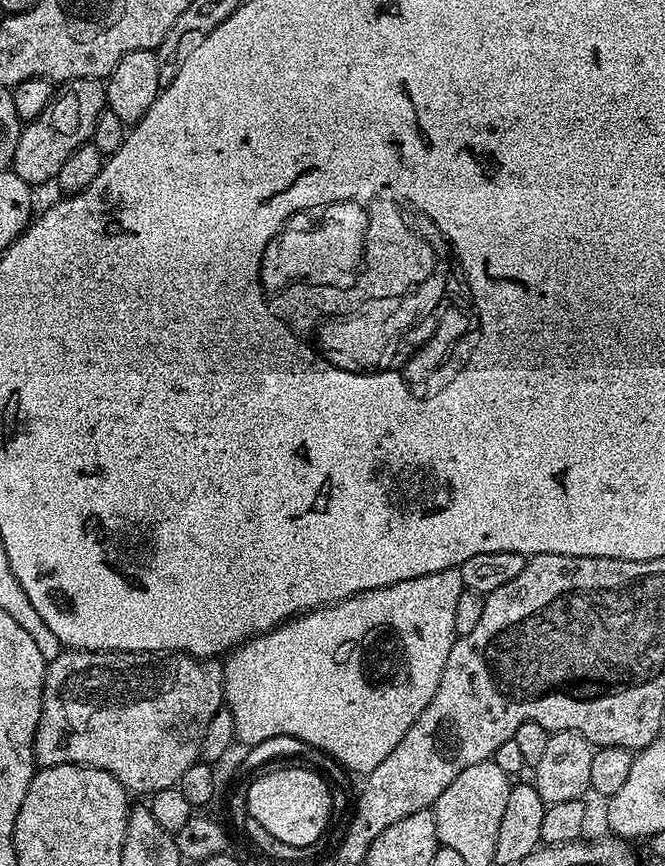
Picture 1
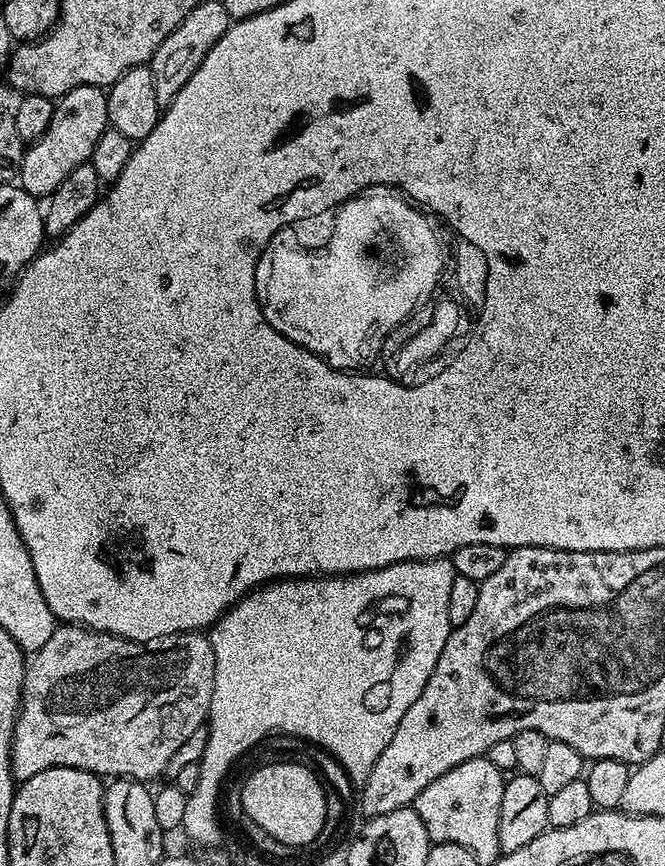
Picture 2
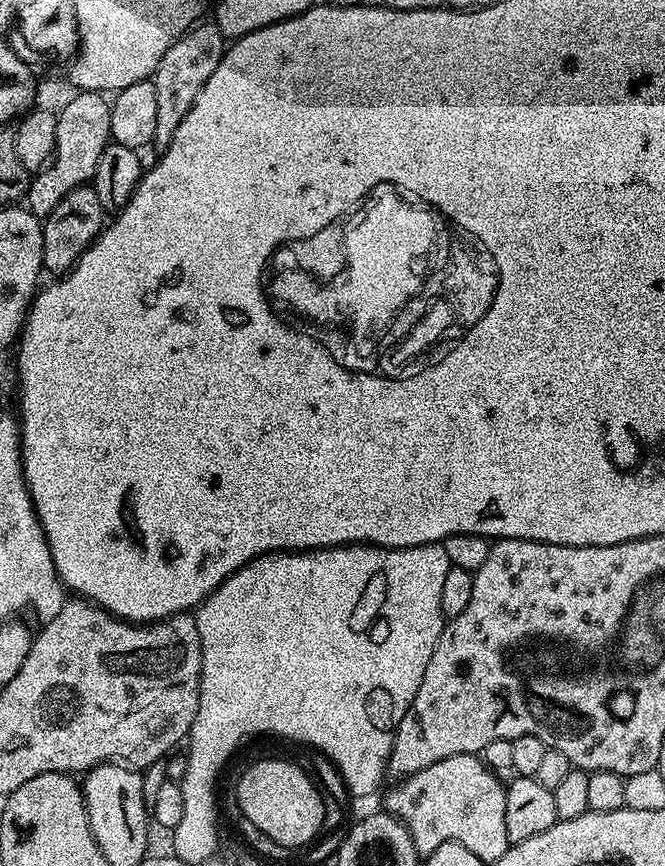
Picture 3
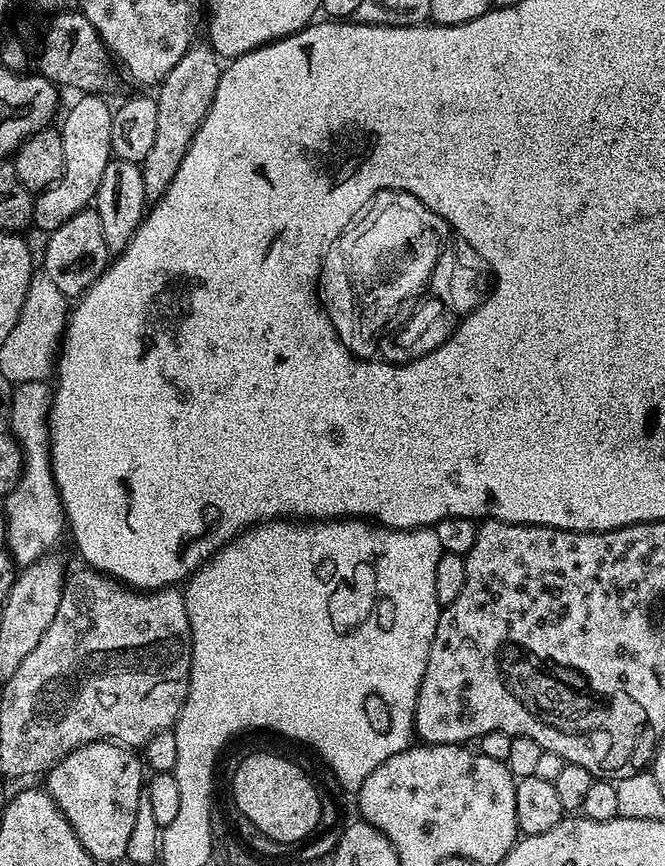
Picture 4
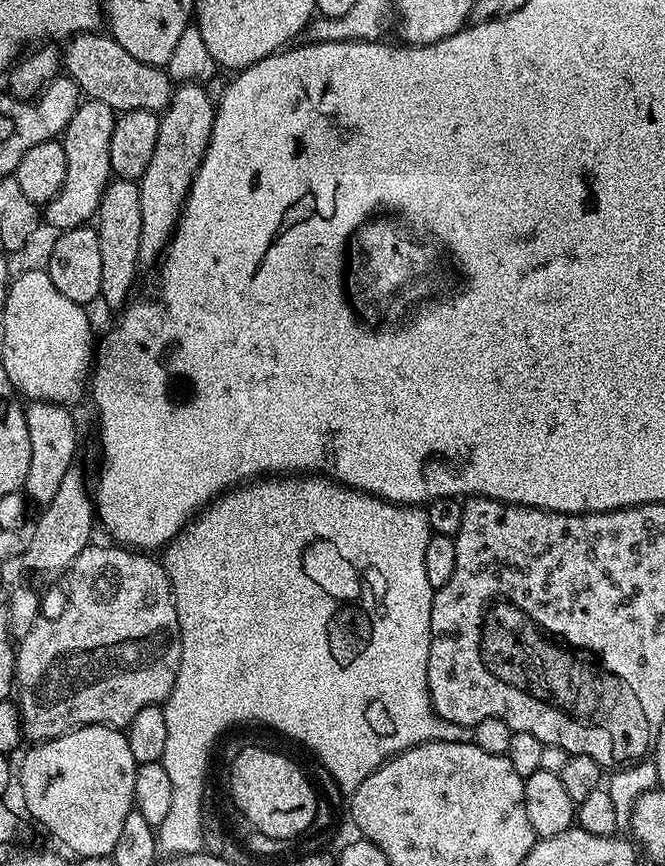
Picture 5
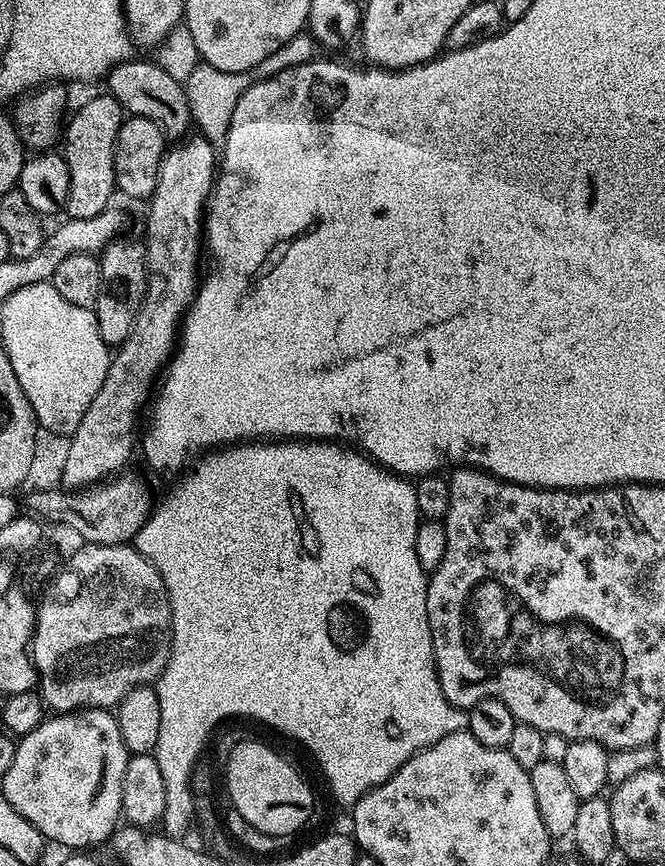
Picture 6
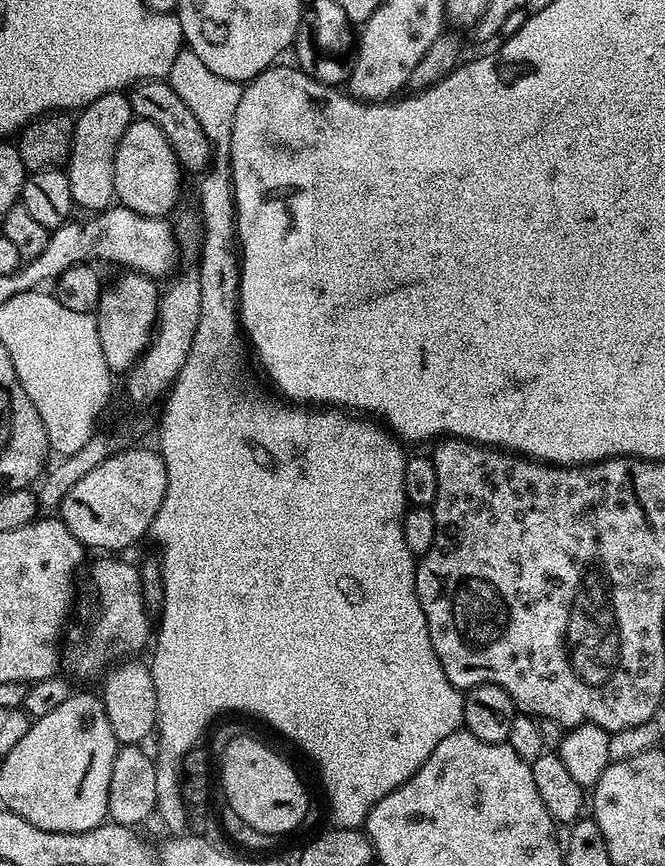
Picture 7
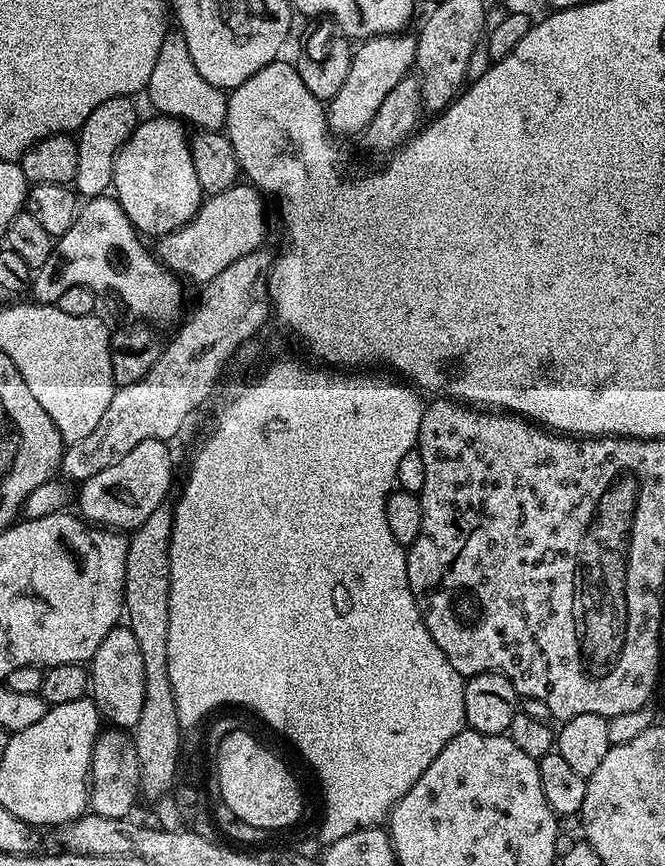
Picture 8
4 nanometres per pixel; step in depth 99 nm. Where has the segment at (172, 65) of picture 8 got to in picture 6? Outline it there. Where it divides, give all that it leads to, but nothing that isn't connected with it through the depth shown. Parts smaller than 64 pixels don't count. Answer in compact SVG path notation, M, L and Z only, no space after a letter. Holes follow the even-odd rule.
M302 31L294 34L290 42L278 46L278 50L270 54L270 58L258 62L258 66L254 66L249 72L218 70L218 66L210 66L203 62L196 64L194 74L190 74L190 78L183 81L184 93L192 111L193 125L196 125L199 133L214 146L223 146L230 130L230 118L234 118L234 106L238 106L238 98L242 98L242 94L259 80L270 78L287 68L309 64L317 55L316 47L317 41L307 31Z

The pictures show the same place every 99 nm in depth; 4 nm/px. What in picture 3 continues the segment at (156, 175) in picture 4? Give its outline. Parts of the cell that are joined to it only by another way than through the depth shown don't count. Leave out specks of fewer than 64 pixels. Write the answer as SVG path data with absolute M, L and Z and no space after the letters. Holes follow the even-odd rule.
M197 23L188 29L166 54L162 54L162 62L158 62L156 72L151 76L154 86L154 95L158 102L158 126L154 126L154 144L157 149L167 148L169 142L174 138L174 130L182 124L182 118L194 106L194 98L206 86L210 74L218 70L218 62L222 62L226 51L226 37L221 34L215 23Z

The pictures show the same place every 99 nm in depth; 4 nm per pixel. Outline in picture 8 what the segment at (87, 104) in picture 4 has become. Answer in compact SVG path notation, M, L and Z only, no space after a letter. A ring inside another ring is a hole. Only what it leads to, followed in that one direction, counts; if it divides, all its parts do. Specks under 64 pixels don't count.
M131 96L110 98L102 102L102 106L98 106L98 110L94 110L94 114L90 114L90 118L86 118L86 122L80 128L76 140L78 174L74 181L74 188L81 197L103 196L113 187L112 175L116 169L116 156L138 123L136 102Z

